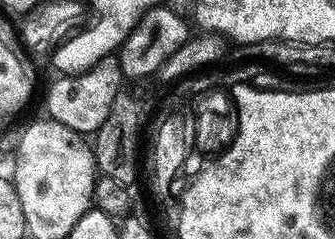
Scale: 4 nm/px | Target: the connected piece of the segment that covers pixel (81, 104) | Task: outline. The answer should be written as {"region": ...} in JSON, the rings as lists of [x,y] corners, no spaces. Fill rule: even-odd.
{"region":[[[117,54],[104,57],[79,75],[63,75],[55,78],[55,83],[46,91],[45,114],[60,125],[68,125],[68,129],[78,132],[83,137],[93,136],[104,125],[108,113],[112,113],[112,101],[123,94],[124,76],[120,69]]]}

